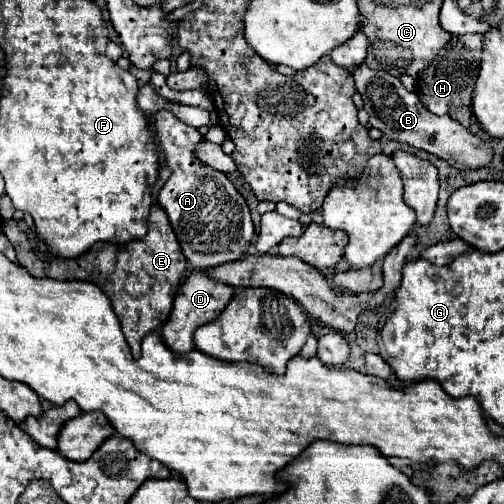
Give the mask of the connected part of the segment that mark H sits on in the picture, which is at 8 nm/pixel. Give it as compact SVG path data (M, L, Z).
M483 35L451 37L451 41L437 53L433 63L417 77L417 95L429 107L429 111L433 111L435 115L447 113L465 127L471 125L473 121L471 95L475 79L479 75L481 55L483 55Z

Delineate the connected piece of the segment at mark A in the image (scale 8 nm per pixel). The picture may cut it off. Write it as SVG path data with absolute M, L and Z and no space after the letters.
M169 109L157 111L153 129L159 147L163 149L165 165L171 169L171 177L159 191L157 201L167 211L187 261L197 269L211 269L227 261L241 259L247 253L255 233L251 213L227 175L195 157L195 147L197 143L203 143L205 137L195 127L183 125Z

